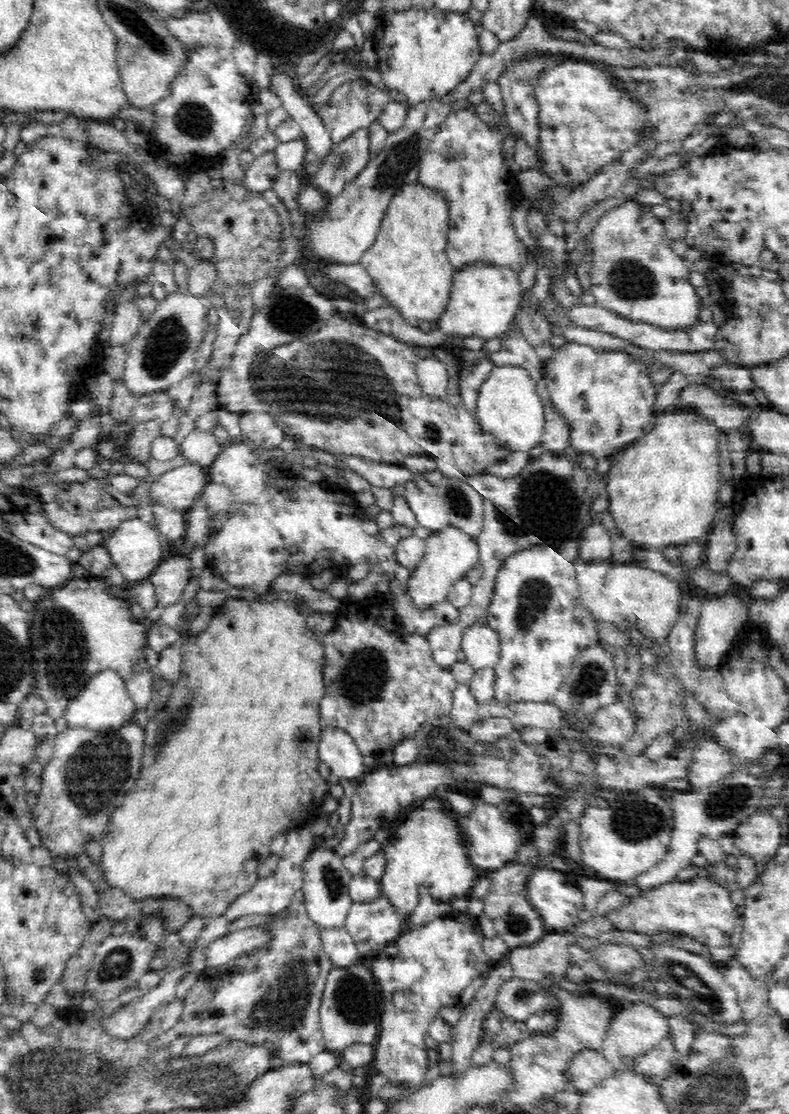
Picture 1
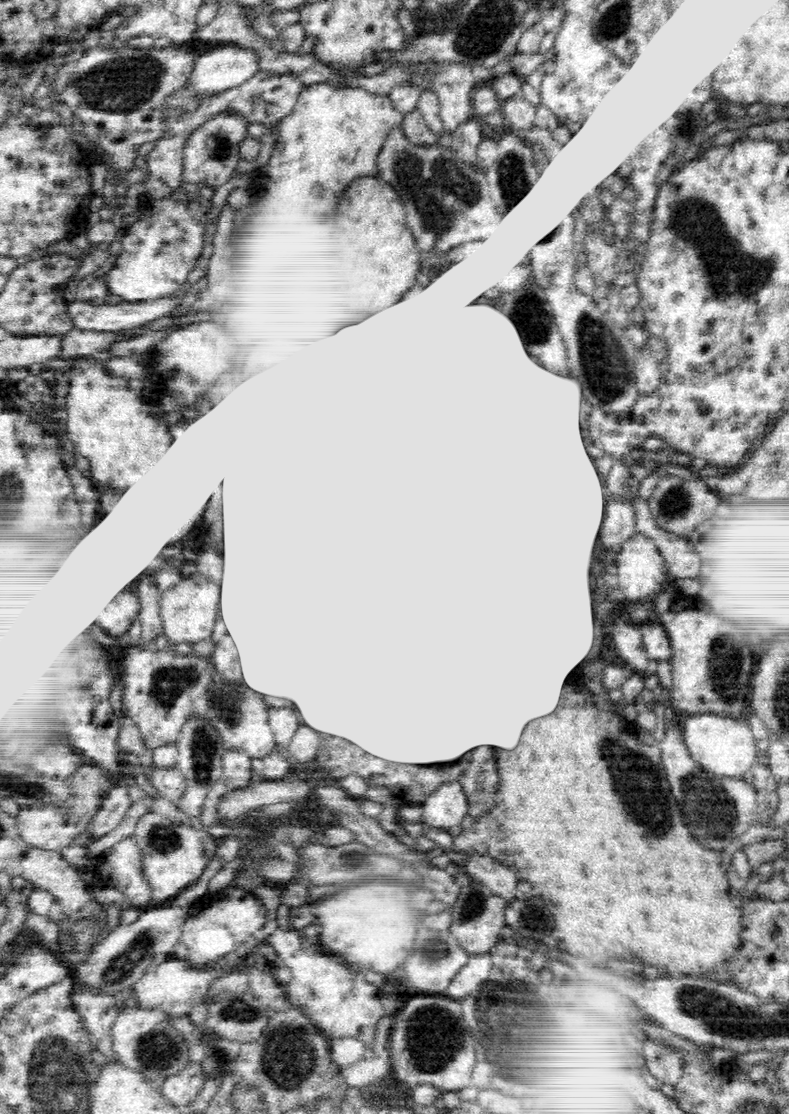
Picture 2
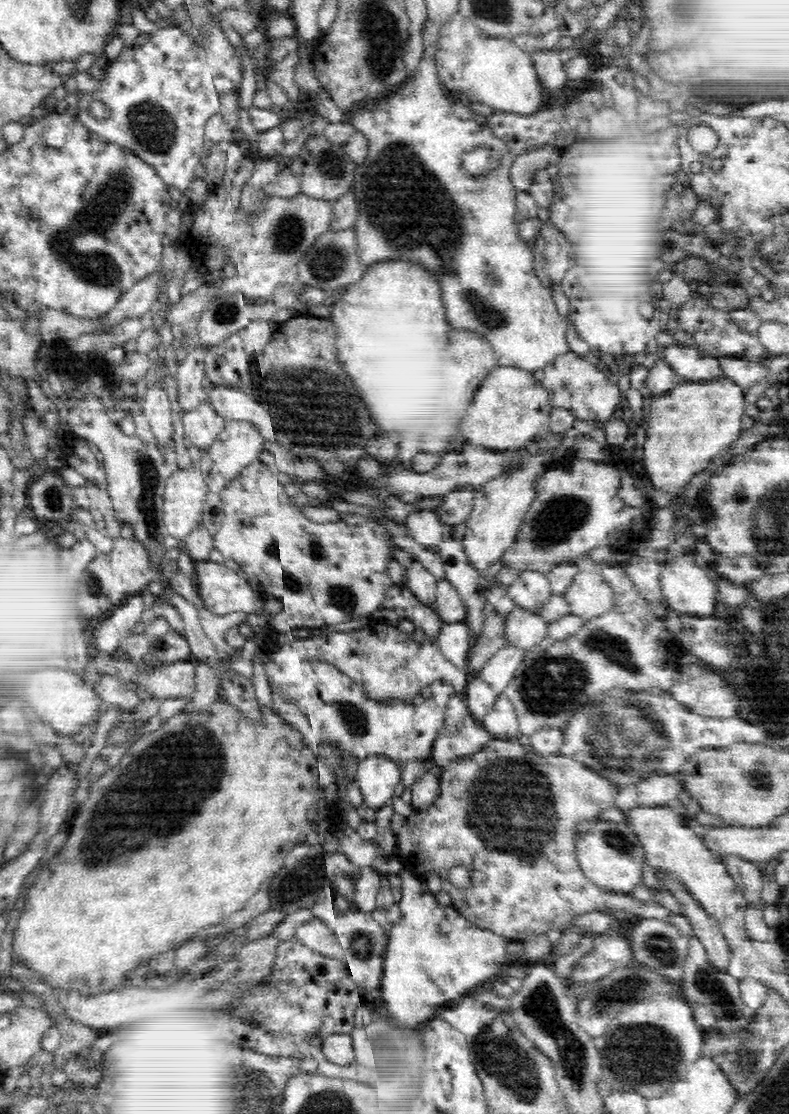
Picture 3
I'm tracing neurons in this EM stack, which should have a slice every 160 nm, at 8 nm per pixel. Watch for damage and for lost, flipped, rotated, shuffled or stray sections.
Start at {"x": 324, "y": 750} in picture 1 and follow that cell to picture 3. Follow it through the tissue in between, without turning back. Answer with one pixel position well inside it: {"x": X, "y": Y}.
{"x": 377, "y": 780}

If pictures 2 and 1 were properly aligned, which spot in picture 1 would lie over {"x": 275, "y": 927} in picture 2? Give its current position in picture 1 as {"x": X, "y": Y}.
{"x": 499, "y": 894}

